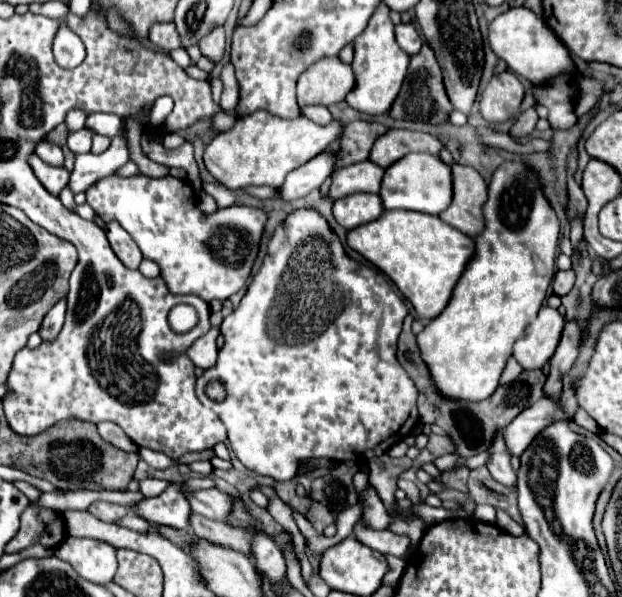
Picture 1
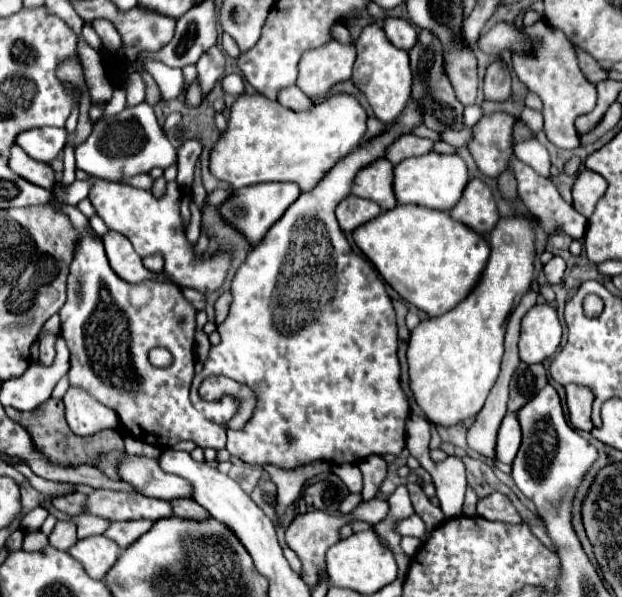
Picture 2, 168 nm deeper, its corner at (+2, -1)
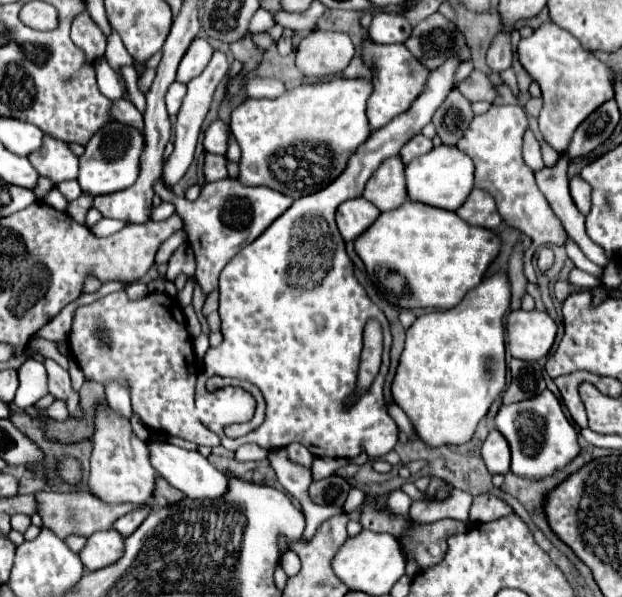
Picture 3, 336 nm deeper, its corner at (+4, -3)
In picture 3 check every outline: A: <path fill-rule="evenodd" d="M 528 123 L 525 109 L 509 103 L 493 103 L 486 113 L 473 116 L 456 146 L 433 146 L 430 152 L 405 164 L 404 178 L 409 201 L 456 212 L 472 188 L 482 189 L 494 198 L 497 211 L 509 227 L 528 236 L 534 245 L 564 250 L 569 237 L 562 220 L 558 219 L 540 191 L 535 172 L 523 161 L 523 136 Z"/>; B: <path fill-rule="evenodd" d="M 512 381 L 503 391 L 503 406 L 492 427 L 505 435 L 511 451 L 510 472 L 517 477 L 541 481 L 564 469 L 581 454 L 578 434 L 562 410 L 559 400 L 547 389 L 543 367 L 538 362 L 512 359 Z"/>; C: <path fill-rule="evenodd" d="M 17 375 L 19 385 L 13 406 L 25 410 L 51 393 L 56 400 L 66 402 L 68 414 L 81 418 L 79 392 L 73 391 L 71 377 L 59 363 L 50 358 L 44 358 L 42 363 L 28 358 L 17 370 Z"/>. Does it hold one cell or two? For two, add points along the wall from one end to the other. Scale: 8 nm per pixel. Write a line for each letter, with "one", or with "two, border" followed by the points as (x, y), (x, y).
A: two, border (454, 146), (461, 150), (473, 163), (472, 184), (475, 187)
B: two, border (546, 389), (532, 398), (503, 404)
C: two, border (43, 362), (43, 367), (47, 374), (49, 392)

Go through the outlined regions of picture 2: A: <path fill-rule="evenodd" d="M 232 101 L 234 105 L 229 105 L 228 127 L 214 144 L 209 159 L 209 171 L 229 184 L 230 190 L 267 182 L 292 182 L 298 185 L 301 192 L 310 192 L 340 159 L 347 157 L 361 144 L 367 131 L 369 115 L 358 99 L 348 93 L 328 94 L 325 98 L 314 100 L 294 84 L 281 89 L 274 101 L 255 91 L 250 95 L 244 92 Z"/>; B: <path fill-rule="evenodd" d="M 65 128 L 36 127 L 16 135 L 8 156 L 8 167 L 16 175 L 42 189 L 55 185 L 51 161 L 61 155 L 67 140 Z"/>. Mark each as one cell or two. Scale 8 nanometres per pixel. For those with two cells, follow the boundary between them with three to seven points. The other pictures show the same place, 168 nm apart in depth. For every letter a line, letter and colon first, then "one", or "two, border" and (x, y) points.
A: two, border (277, 99), (283, 106), (298, 110), (310, 107), (314, 100)
B: two, border (13, 144), (17, 144), (28, 155), (48, 164)

